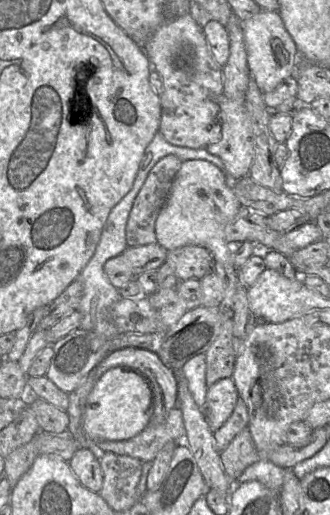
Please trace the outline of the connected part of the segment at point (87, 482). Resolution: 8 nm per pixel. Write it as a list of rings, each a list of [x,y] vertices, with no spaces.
[[[78,448],[68,464],[84,487],[96,493],[100,492],[103,473],[99,459],[94,453],[85,448]]]

